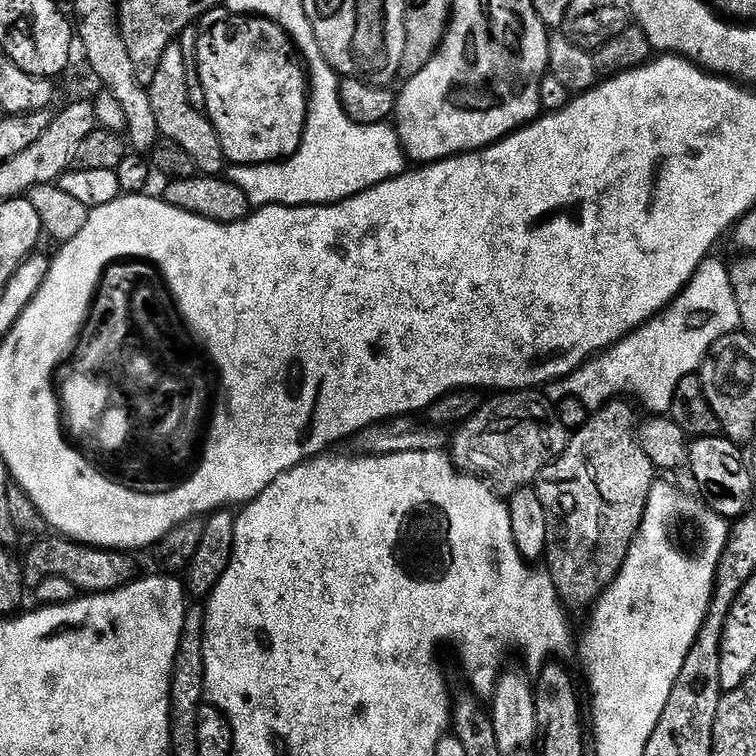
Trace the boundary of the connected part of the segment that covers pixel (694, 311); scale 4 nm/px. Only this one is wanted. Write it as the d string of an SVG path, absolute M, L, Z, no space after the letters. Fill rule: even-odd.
M709 258L660 315L635 328L625 340L601 352L578 371L557 380L550 392L556 398L573 396L589 410L599 410L608 401L623 396L637 396L649 408L649 413L671 413L678 382L693 375L704 355L711 353L721 338L733 335L739 328L738 302L734 298L729 265Z

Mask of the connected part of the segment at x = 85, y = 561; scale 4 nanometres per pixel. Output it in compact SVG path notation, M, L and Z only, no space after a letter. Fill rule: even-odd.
M52 534L49 540L40 540L25 556L22 556L25 585L34 586L51 576L66 578L76 587L77 593L95 594L113 592L137 579L136 564L129 553L111 548L90 548L87 544L77 544L67 538Z

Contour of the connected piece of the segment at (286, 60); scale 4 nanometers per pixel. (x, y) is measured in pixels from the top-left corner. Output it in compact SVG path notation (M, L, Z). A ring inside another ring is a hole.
M221 6L212 8L207 14L201 16L196 28L196 69L200 79L199 91L204 92L204 104L206 115L212 121L214 130L222 142L224 159L229 165L237 164L271 164L277 158L287 158L293 156L302 142L302 134L306 126L308 117L308 93L310 85L308 83L308 74L305 65L302 63L297 51L296 45L288 39L284 33L272 20L267 20L264 16L254 16L251 14L241 14L238 12L229 12L227 7Z

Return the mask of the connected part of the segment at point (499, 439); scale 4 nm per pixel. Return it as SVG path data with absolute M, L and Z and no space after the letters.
M525 390L485 399L480 409L455 429L456 436L454 432L450 440L451 459L473 473L488 472L487 479L492 482L505 472L508 476L520 476L521 485L531 485L570 439L569 429L562 426L551 407L540 401L540 395L539 391Z

